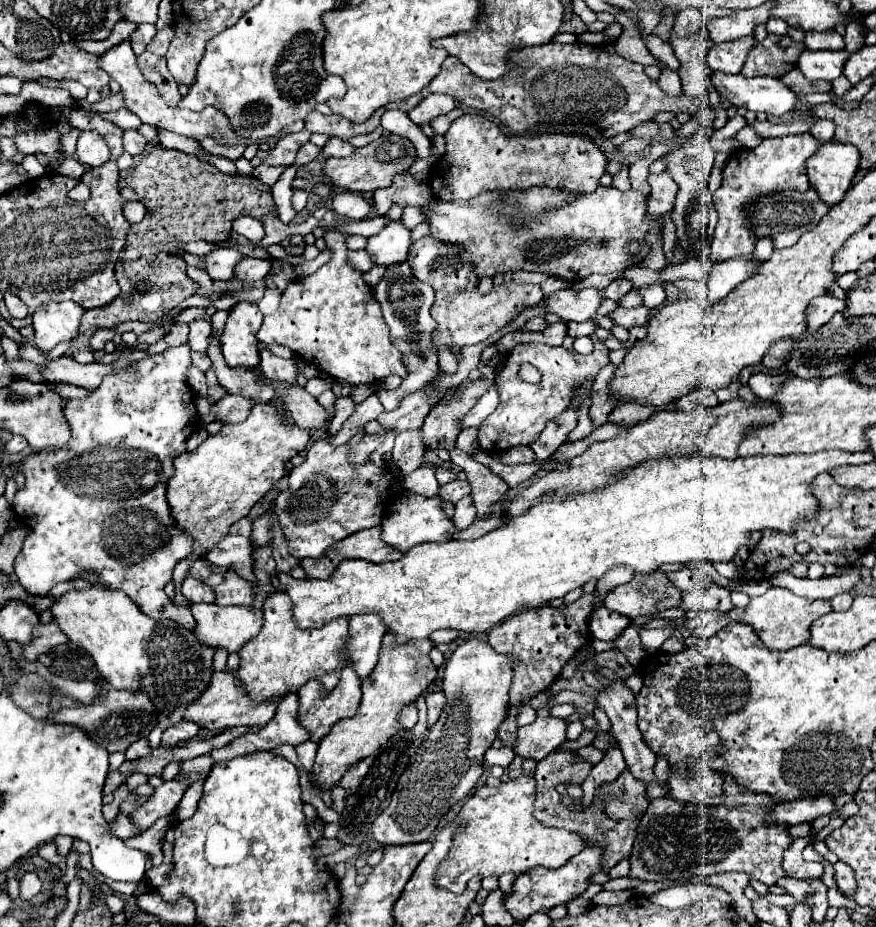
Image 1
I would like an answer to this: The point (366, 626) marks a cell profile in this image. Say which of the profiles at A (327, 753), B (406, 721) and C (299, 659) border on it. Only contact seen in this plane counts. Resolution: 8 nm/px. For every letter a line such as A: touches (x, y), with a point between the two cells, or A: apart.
A: touches (378, 657)
B: apart
C: touches (347, 640)

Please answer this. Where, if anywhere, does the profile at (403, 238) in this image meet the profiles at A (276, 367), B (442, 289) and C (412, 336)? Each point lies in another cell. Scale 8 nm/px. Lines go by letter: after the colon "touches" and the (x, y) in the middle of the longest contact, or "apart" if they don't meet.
A: apart
B: touches (408, 251)
C: touches (396, 263)

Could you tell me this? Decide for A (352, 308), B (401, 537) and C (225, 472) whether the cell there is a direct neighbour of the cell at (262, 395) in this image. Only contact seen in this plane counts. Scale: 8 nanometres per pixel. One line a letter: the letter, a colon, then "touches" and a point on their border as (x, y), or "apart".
A: apart
B: apart
C: touches (264, 402)

